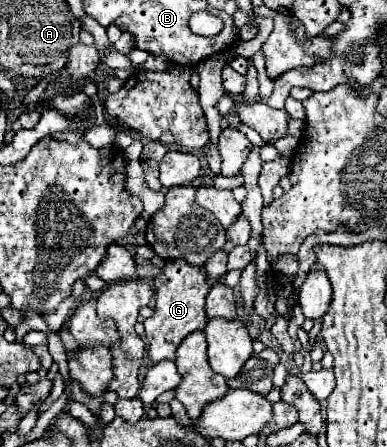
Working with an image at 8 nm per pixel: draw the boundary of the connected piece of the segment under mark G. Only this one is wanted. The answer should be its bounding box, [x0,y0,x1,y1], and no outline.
[145,260,209,364]

